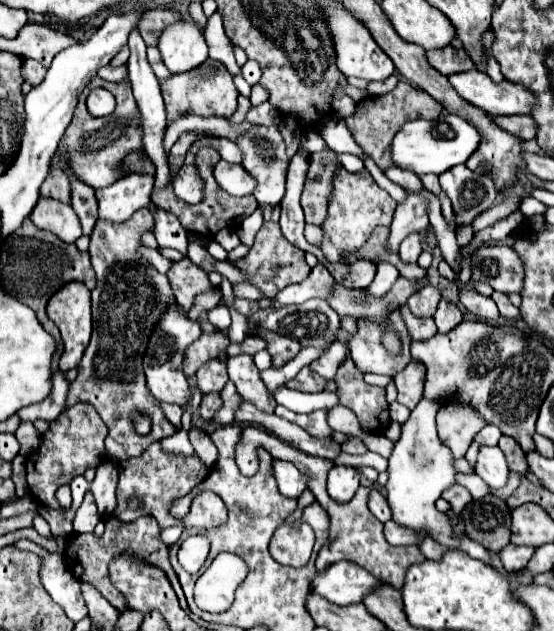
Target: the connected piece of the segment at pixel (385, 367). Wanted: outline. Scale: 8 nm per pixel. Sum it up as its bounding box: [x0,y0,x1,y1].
[348,312,410,376]

